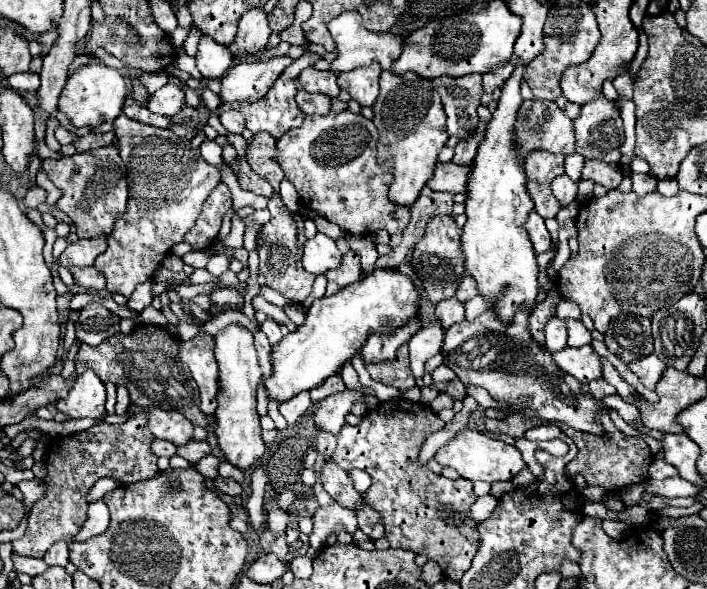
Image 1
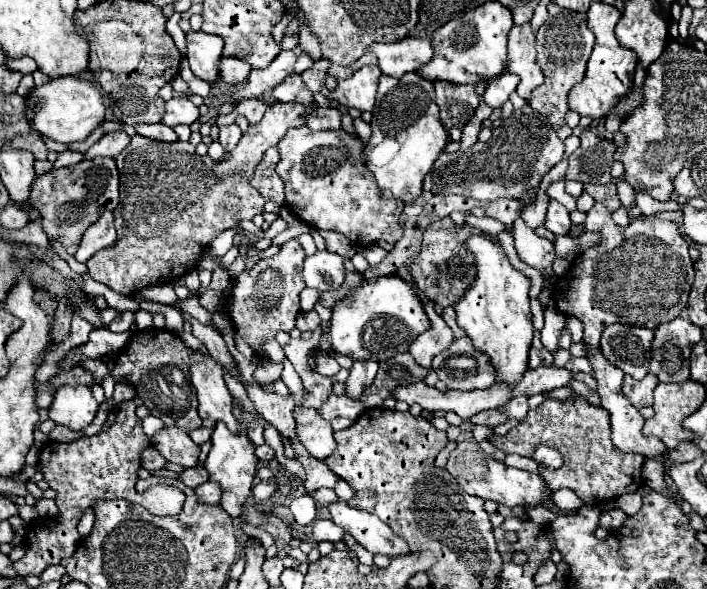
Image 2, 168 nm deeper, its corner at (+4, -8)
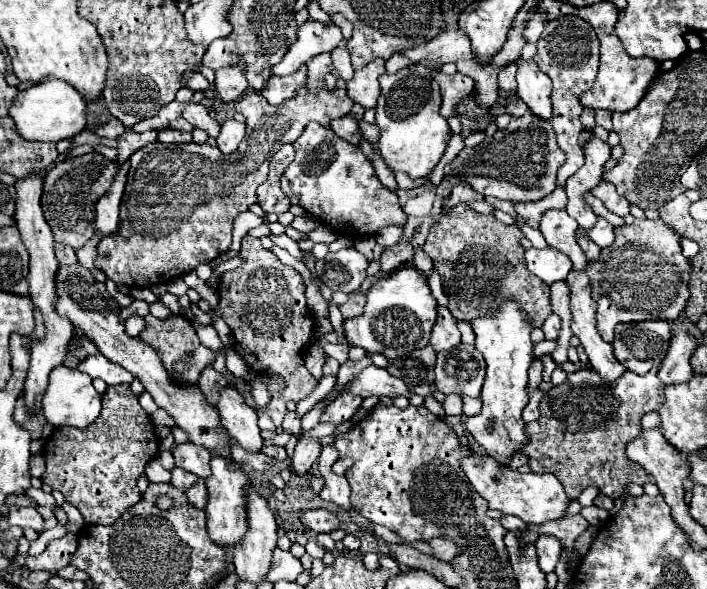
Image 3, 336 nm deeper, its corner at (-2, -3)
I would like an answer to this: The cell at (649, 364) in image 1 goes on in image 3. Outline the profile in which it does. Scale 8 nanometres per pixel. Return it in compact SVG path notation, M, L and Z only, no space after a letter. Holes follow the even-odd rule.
M584 368L580 372L568 374L568 380L564 384L552 388L548 394L544 394L544 398L540 402L542 420L526 424L528 440L520 448L520 452L528 456L528 464L530 464L532 472L552 472L562 482L570 500L576 500L578 494L588 486L596 486L602 494L616 500L622 496L624 486L630 482L640 484L640 486L654 482L652 474L648 474L642 466L636 466L636 462L630 462L628 456L624 454L624 450L626 450L626 444L638 436L640 418L646 412L654 412L664 404L664 382L660 382L656 372L658 372L658 368L652 368L646 376L638 376L638 374L626 370L616 380L616 386L614 386L614 382L612 384L604 382L592 368Z

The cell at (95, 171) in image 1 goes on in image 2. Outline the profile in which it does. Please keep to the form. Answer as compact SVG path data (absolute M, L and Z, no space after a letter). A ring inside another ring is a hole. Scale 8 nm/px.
M98 157L84 159L76 165L64 169L52 169L44 175L38 175L32 185L30 203L42 215L42 227L50 241L64 245L68 255L74 255L82 233L102 211L114 211L118 205L118 169L114 159Z

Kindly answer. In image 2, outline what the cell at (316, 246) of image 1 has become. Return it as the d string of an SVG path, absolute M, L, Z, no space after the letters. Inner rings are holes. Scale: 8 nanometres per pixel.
M318 251L312 257L306 257L304 261L304 281L306 287L324 291L334 291L344 283L344 259L330 251Z

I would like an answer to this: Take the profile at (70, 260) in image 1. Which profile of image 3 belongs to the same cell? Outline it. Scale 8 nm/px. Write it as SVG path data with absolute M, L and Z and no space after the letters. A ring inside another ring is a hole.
M122 164L112 188L106 192L106 196L102 196L96 202L94 234L98 234L100 238L118 230L118 206L124 192L124 184L126 184L126 172L128 172L128 164Z

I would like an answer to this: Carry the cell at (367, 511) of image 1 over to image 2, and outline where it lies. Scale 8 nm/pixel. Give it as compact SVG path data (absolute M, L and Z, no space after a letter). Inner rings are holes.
M348 539L346 545L356 553L356 557L358 557L360 563L364 563L364 565L372 565L372 563L374 563L374 561L372 561L372 555L370 555L362 545L358 545L354 539Z

